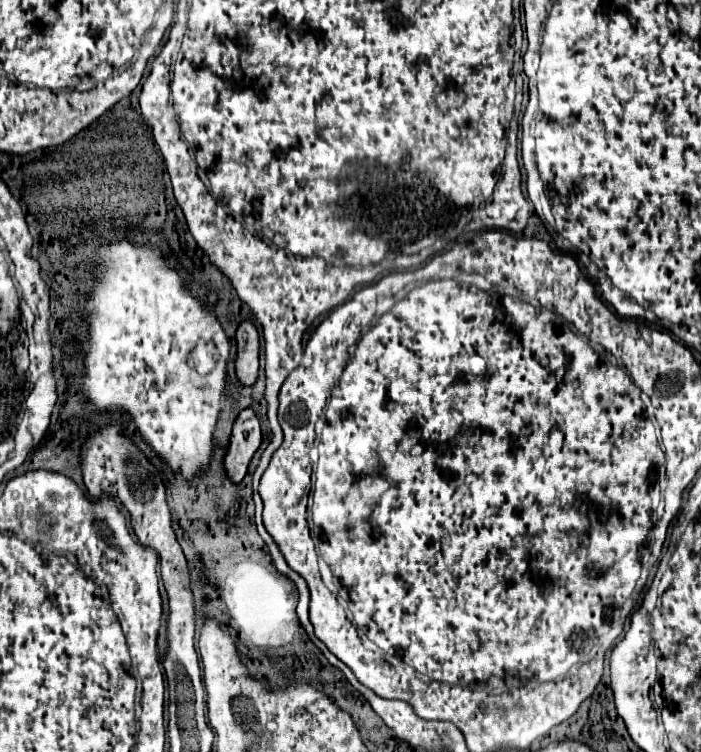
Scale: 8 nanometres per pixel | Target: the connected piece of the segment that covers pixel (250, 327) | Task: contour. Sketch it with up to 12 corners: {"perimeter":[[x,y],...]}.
{"perimeter":[[252,322],[236,330],[236,376],[258,378],[258,332]]}

